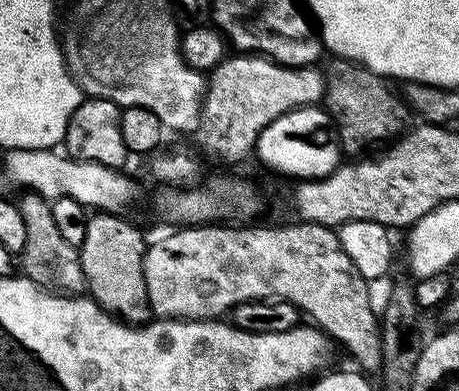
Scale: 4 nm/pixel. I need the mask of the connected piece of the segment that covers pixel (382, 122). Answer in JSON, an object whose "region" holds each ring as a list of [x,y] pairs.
{"region":[[[332,61],[336,62],[328,66],[322,106],[332,119],[341,151],[348,156],[364,156],[391,143],[409,125],[410,109],[404,98],[397,91],[395,94],[381,75],[359,62]]]}

